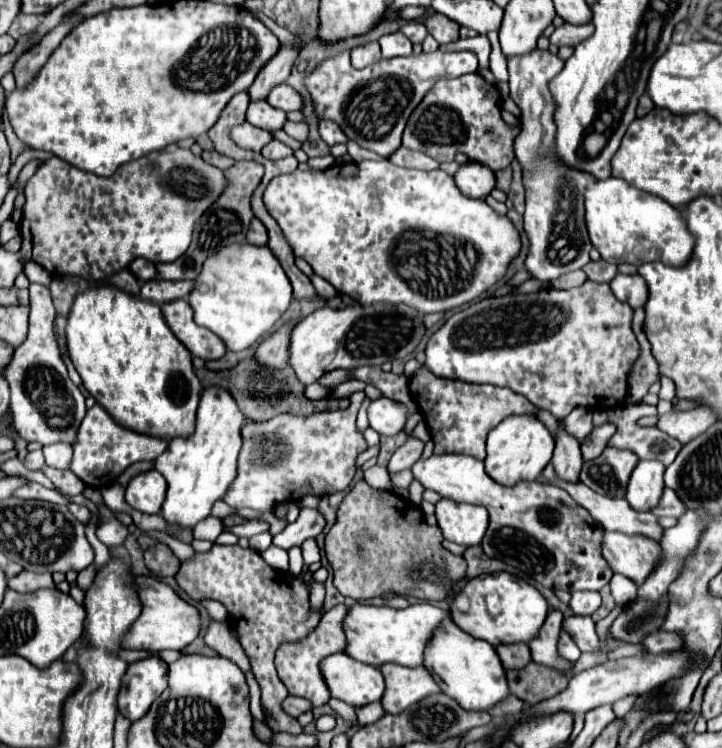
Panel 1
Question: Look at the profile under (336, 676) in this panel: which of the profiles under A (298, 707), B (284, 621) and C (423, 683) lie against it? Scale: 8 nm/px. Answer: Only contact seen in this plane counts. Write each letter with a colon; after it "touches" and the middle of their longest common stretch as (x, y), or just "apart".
A: apart
B: apart
C: touches (384, 682)

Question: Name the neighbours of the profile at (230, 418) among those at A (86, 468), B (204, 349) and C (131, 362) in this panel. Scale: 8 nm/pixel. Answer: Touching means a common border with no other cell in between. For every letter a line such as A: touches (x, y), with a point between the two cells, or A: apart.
A: touches (163, 450)
B: apart
C: touches (195, 418)

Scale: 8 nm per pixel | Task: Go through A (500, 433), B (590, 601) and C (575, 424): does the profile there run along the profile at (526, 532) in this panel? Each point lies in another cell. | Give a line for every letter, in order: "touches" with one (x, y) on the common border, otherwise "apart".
A: touches (504, 483)
B: touches (585, 589)
C: apart

